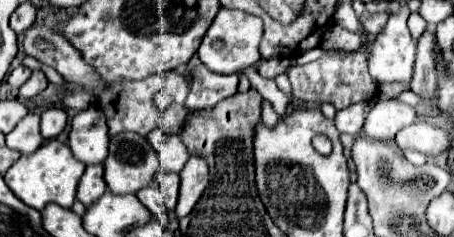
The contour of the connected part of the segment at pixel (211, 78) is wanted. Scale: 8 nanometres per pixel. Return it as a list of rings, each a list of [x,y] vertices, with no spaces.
[[[199,65],[199,67],[193,69],[187,107],[193,109],[193,111],[213,109],[219,101],[235,95],[237,85],[239,85],[237,75],[211,73],[205,65]]]

